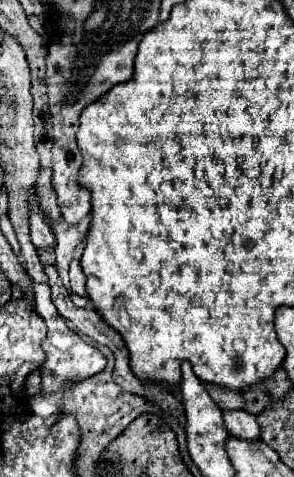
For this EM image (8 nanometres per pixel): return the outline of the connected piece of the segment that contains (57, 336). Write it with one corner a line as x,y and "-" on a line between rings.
32,283
32,285
36,291
36,311
48,325
48,335
42,343
44,351
46,351
46,363
42,365
42,389
44,391
56,391
62,385
62,381
66,381
66,379
82,381
86,377
100,373
106,367
106,357
94,345
84,343
66,325
66,319
62,315
58,315
58,309
54,307
54,303
50,299
50,287
48,285
44,285
44,283

